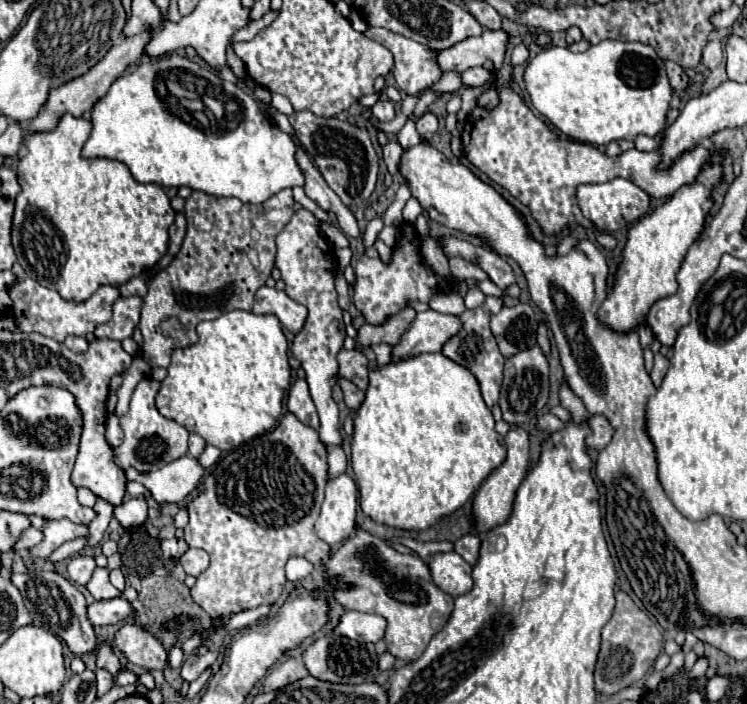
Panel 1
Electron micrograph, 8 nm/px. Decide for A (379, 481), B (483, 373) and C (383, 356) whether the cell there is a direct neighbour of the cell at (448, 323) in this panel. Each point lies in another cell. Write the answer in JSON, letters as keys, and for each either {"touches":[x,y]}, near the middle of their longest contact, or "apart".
{"A":{"touches":[415,355]},"B":{"touches":[454,334]},"C":{"touches":[390,353]}}

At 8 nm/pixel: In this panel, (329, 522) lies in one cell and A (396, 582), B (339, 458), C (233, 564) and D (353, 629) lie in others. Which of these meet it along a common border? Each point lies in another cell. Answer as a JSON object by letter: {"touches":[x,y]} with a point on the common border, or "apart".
{"A":{"touches":[346,538]},"B":{"touches":[337,475]},"C":{"touches":[318,518]},"D":"apart"}

